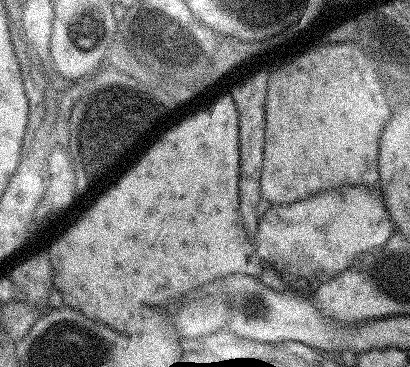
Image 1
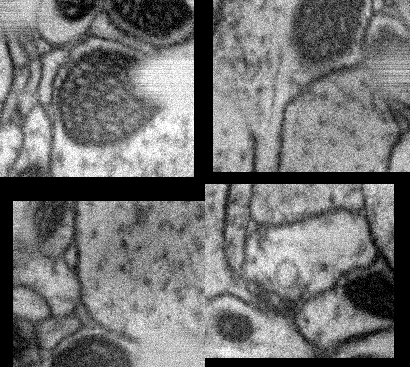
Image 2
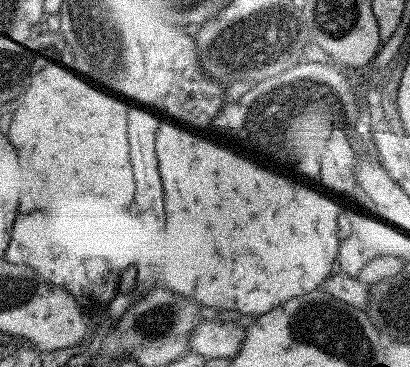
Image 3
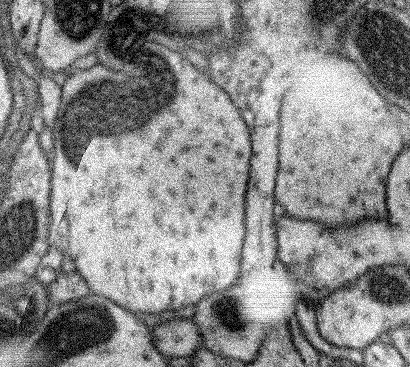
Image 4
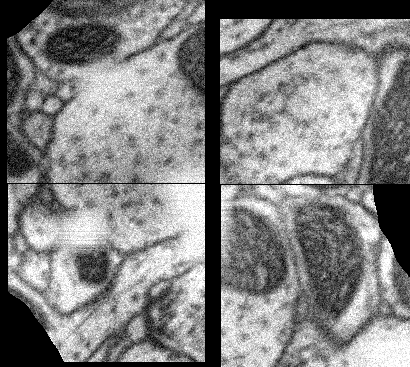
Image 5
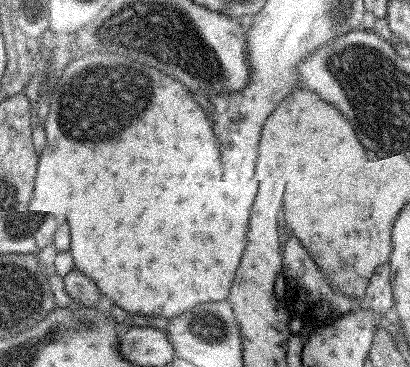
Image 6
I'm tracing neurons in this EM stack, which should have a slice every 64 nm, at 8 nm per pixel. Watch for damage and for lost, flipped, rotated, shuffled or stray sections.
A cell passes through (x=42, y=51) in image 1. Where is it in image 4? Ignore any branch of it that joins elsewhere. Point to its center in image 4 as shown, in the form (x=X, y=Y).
(x=25, y=12)

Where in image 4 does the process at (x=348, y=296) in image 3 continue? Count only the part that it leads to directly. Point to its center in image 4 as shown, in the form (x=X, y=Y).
(x=70, y=287)

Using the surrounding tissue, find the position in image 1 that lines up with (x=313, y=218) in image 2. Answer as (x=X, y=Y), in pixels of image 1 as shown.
(x=327, y=197)

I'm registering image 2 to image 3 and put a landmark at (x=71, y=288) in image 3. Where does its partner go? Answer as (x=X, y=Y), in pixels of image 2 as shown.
(x=309, y=292)

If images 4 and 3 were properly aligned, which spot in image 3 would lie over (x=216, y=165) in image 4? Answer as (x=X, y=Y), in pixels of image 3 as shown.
(x=194, y=160)

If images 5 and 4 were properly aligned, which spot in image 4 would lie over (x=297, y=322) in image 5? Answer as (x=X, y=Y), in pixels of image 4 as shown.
(x=213, y=77)

